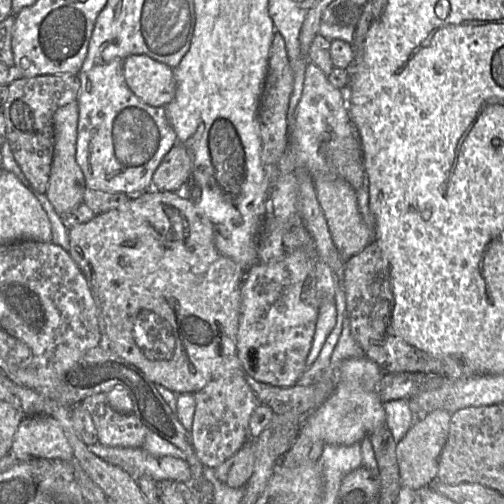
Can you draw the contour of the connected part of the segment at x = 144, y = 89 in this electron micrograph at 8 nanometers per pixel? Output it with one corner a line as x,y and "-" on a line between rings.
130,55
123,61
128,88
144,103
164,107
175,95
174,69
147,55

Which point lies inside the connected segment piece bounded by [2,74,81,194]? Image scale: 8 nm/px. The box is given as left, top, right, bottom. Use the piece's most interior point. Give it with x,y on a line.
29,110

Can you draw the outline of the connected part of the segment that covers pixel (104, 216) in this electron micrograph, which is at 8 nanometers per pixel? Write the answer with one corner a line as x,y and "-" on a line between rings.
146,190
145,193
131,196
122,207
95,215
90,221
68,230
71,258
85,275
101,319
103,344
113,353
140,369
149,380
178,394
196,393
211,381
233,372
243,371
237,355
236,336
241,308
241,286
245,272
232,259
219,253
213,240
211,223
196,207
192,199
182,192

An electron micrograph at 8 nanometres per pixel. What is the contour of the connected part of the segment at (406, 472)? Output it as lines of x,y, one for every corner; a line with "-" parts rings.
434,410
423,420
414,422
403,439
396,445
401,484
415,491
421,491
436,478
438,461
447,441
451,414

